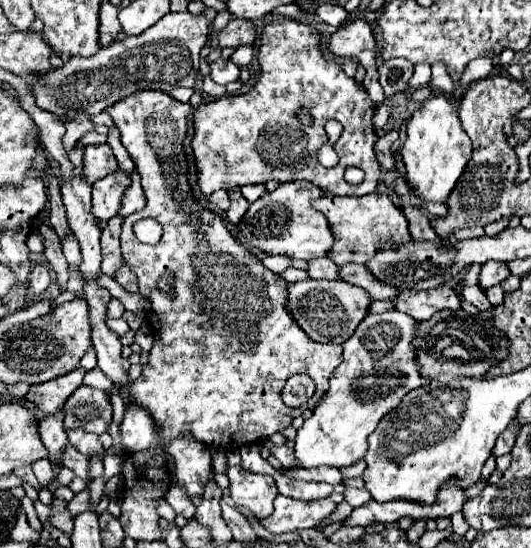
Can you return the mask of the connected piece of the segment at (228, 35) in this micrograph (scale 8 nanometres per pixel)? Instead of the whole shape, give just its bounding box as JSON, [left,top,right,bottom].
[218,20,256,48]

